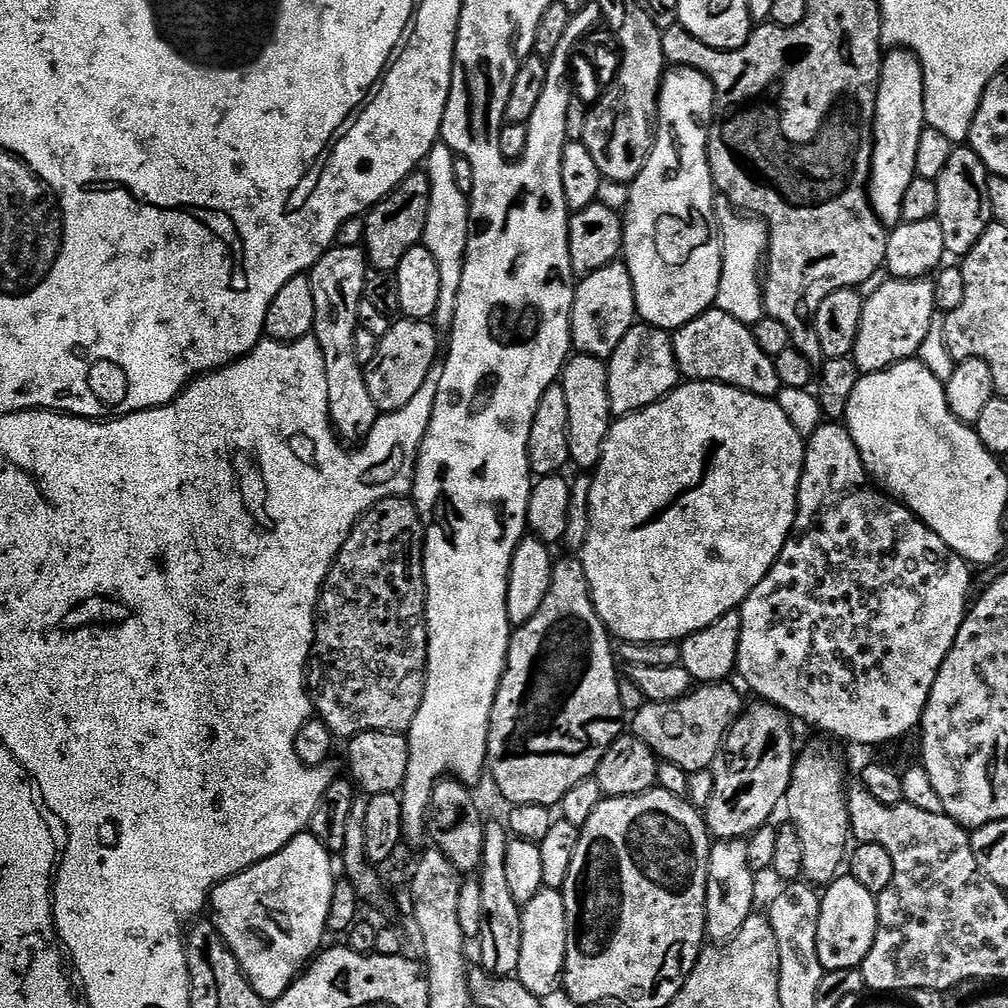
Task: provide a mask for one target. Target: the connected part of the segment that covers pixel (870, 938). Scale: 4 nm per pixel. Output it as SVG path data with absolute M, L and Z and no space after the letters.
M851 874L837 876L823 889L820 896L817 952L825 972L859 968L863 964L876 937L876 902L877 897L866 890L866 886L860 885Z

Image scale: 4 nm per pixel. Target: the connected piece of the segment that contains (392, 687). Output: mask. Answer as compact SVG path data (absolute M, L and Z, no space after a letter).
M391 496L374 505L352 527L351 534L336 555L336 561L324 580L324 586L320 589L320 600L316 604L316 637L312 643L312 652L308 655L306 687L315 715L329 728L333 737L351 738L363 732L407 733L408 727L414 722L414 714L418 714L418 706L422 706L428 669L428 621L424 614L427 601L428 587L424 581L424 524L420 520L415 503L408 496Z

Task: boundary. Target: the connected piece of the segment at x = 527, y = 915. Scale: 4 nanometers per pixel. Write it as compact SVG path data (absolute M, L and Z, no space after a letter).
M541 888L530 902L522 906L520 914L522 922L522 950L518 954L518 966L514 973L515 979L530 990L530 994L547 998L555 988L559 989L566 962L566 902L564 893L559 888Z

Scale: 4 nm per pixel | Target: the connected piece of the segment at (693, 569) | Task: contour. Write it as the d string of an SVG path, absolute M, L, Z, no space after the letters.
M684 382L658 402L628 416L613 419L608 430L608 439L604 441L600 463L596 465L592 476L588 511L590 530L582 549L592 604L609 633L617 641L629 644L667 640L679 642L698 630L706 630L706 626L710 626L710 622L718 622L722 614L737 611L744 599L752 593L754 586L758 586L758 582L762 582L762 578L766 578L766 574L774 567L782 546L792 533L796 521L800 479L804 473L805 447L805 437L794 430L779 399L755 396L729 384Z

